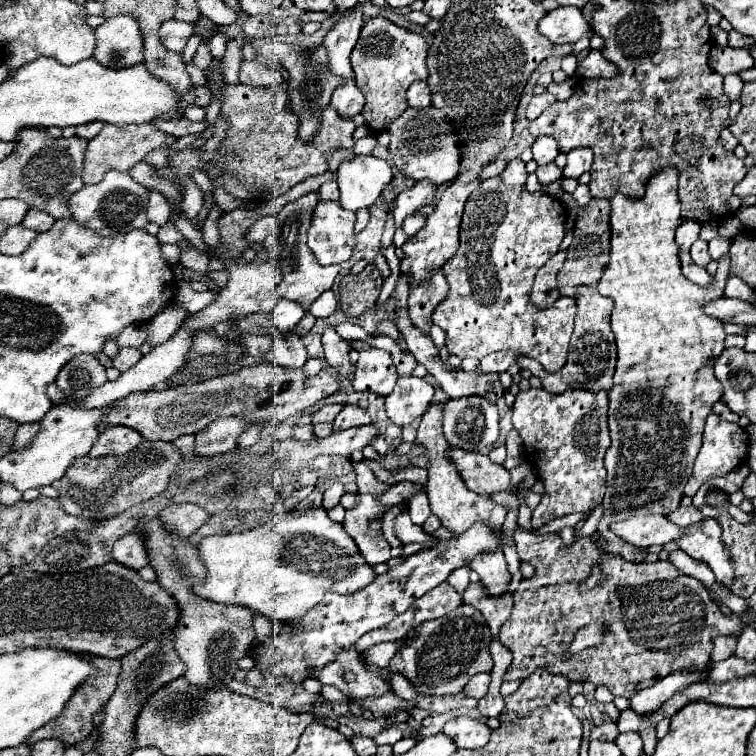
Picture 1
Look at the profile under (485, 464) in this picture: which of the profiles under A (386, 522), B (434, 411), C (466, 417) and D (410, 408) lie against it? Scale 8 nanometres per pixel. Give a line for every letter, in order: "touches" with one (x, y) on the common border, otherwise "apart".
A: apart
B: touches (462, 477)
C: touches (464, 449)
D: apart

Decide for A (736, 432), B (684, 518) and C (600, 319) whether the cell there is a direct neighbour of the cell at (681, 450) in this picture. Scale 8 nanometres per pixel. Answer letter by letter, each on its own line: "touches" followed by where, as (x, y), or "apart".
A: touches (697, 454)
B: touches (672, 509)
C: touches (612, 307)

